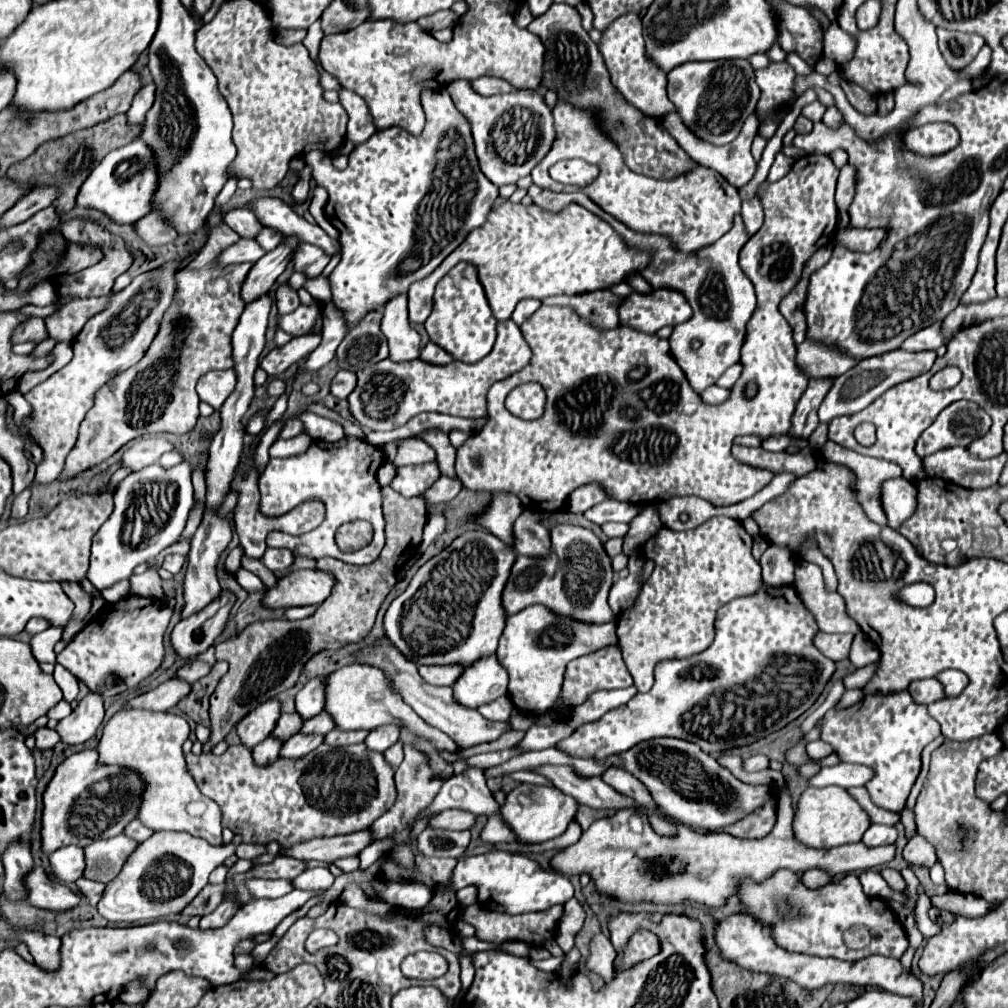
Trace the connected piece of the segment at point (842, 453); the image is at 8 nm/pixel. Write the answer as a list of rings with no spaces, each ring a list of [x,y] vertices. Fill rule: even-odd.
[[[826,442],[822,446],[822,454],[824,454],[826,462],[846,466],[856,476],[854,496],[856,496],[858,504],[862,506],[862,510],[870,522],[874,522],[878,526],[886,526],[886,516],[882,512],[878,490],[884,480],[901,476],[902,469],[894,462],[862,456],[858,452],[838,446],[836,442]]]

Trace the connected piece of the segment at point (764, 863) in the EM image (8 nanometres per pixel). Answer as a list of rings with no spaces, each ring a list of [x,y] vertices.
[[[782,788],[780,802],[782,808],[778,810],[774,830],[760,840],[740,840],[726,834],[698,834],[688,826],[678,828],[678,838],[662,838],[654,834],[650,826],[644,826],[642,834],[636,834],[628,830],[628,810],[620,810],[612,818],[596,820],[586,832],[582,832],[576,844],[558,852],[552,858],[552,868],[564,874],[586,872],[596,882],[600,892],[614,894],[622,902],[650,900],[676,904],[690,900],[716,908],[722,906],[728,896],[736,894],[736,884],[744,876],[760,882],[780,868],[788,868],[796,874],[810,868],[822,868],[834,876],[840,872],[864,872],[868,868],[888,864],[894,858],[894,844],[868,848],[862,842],[856,842],[828,850],[808,848],[794,836],[794,808],[788,788]]]

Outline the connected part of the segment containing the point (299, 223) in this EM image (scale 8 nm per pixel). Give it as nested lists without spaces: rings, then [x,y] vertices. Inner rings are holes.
[[[260,198],[260,200],[252,200],[250,206],[264,226],[276,228],[284,234],[294,234],[304,242],[320,246],[328,256],[340,254],[340,244],[336,238],[330,238],[318,224],[306,222],[286,202],[278,198]]]

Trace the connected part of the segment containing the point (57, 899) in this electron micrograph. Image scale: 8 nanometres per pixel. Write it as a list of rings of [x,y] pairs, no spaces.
[[[38,866],[26,876],[26,886],[28,886],[28,902],[42,910],[66,912],[82,902],[66,884],[52,882],[46,876],[46,872]]]

